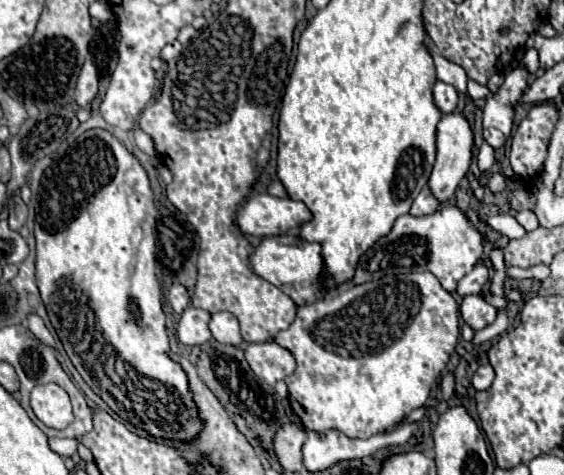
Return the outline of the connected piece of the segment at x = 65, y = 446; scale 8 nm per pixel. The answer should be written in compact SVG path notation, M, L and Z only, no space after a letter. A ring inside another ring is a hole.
M51 437L49 439L49 447L55 451L55 453L59 453L61 457L69 457L69 455L73 455L75 451L77 451L77 439L59 439L59 437Z

